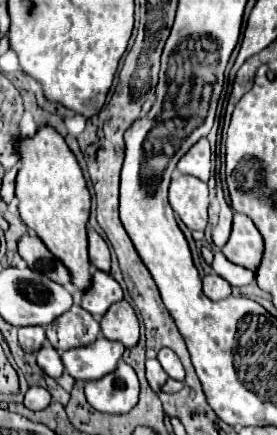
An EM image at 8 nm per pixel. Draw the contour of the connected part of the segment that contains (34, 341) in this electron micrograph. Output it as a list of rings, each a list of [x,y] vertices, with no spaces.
[[[22,326],[18,328],[18,338],[20,338],[20,346],[32,354],[40,350],[40,346],[46,342],[46,334],[42,326]]]

